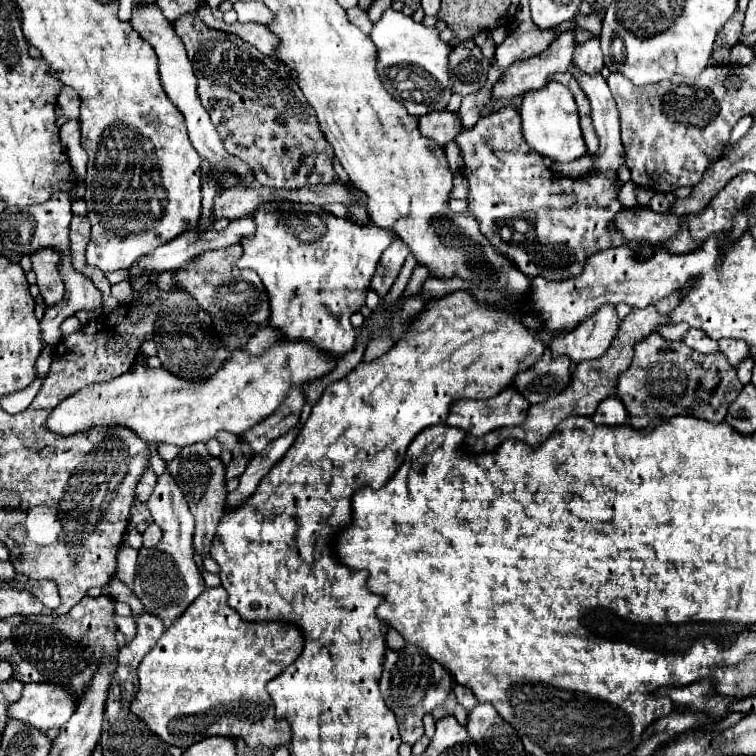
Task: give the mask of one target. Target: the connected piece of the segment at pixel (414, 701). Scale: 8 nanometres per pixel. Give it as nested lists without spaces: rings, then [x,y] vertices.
[[[406,645],[400,651],[386,649],[380,689],[382,689],[384,701],[390,705],[390,709],[394,711],[398,719],[402,741],[412,745],[424,735],[422,717],[426,713],[432,713],[438,705],[444,703],[450,687],[452,687],[452,677],[448,675],[448,671],[442,665],[438,665],[432,657],[428,657],[422,649],[412,647],[412,645]]]

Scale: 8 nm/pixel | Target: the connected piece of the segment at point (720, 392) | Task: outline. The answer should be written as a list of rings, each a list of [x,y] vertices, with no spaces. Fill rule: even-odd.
[[[652,333],[634,345],[632,365],[616,381],[616,395],[628,411],[628,425],[642,429],[656,419],[668,419],[680,413],[702,417],[704,411],[706,421],[720,423],[742,387],[736,367],[728,363],[724,353],[702,355],[688,349],[688,345],[666,341],[658,333]]]

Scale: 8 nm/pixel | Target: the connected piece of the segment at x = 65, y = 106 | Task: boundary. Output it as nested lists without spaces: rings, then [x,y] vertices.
[[[64,87],[58,95],[58,105],[60,105],[60,111],[66,119],[78,119],[78,97],[76,93],[70,89],[70,87]]]

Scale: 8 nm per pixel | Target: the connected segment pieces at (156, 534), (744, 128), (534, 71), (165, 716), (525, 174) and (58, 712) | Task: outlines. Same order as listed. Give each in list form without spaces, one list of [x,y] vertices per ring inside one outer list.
[[[150,523],[142,535],[142,545],[144,547],[154,547],[160,541],[160,527],[156,523]]]
[[[746,115],[738,121],[731,132],[729,143],[722,150],[722,156],[725,156],[730,147],[748,132],[752,123],[753,118],[751,115]]]
[[[574,29],[560,33],[544,53],[510,65],[504,77],[494,85],[492,97],[494,99],[516,97],[526,91],[542,89],[548,77],[552,77],[554,73],[570,71],[574,45],[576,45]]]
[[[224,587],[206,589],[138,665],[140,691],[130,709],[162,741],[180,749],[210,735],[242,737],[252,749],[288,745],[290,725],[274,719],[266,683],[280,675],[302,653],[302,647],[304,639],[296,627],[246,623],[228,605]]]
[[[576,71],[572,75],[592,105],[592,119],[600,139],[600,149],[594,155],[596,175],[580,181],[556,179],[544,165],[544,157],[524,141],[516,107],[502,107],[496,113],[480,117],[476,127],[462,127],[460,135],[454,139],[460,147],[464,175],[468,179],[468,211],[476,217],[480,231],[488,237],[490,245],[516,261],[516,267],[528,277],[572,277],[582,271],[592,253],[624,245],[620,233],[606,229],[622,207],[616,199],[618,185],[614,185],[624,153],[618,109],[602,75],[590,75],[590,79]]]
[[[28,683],[24,685],[22,699],[10,707],[8,717],[40,731],[48,731],[52,727],[62,727],[70,719],[76,701],[76,693],[64,685]]]

